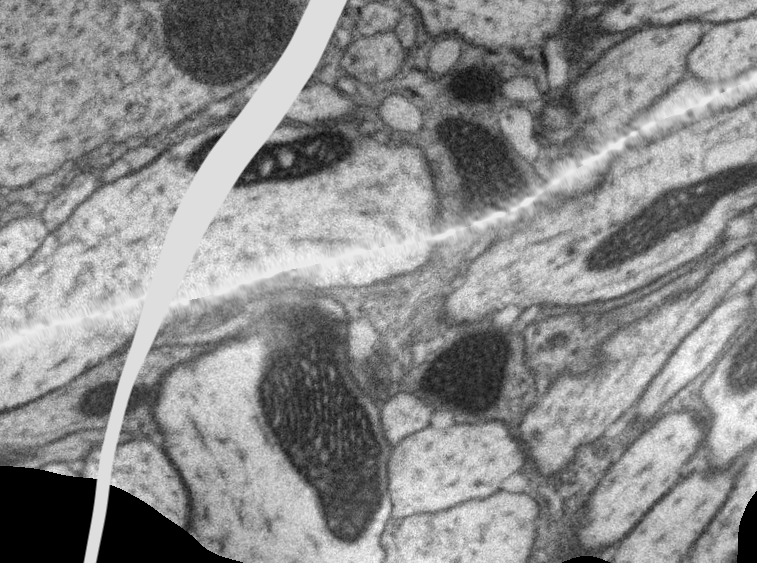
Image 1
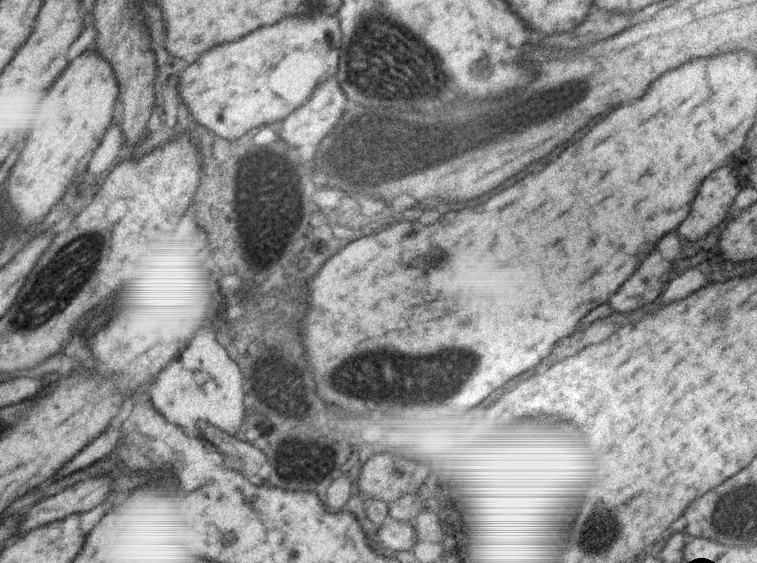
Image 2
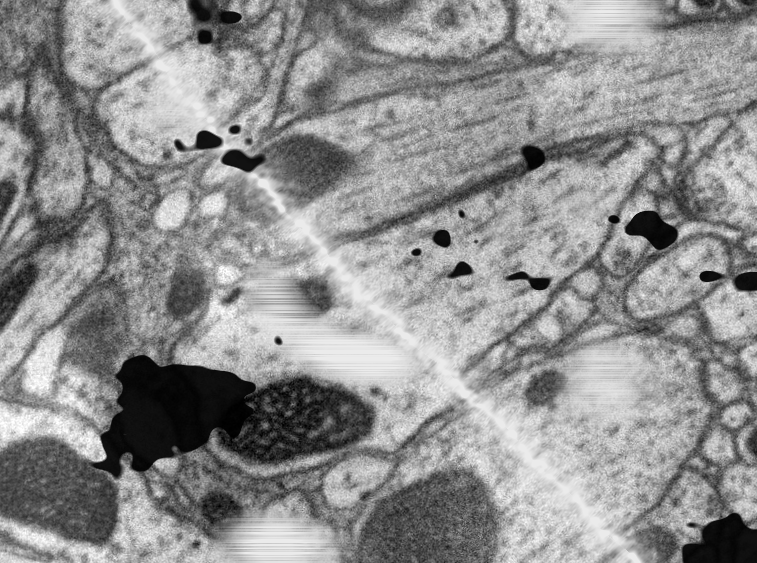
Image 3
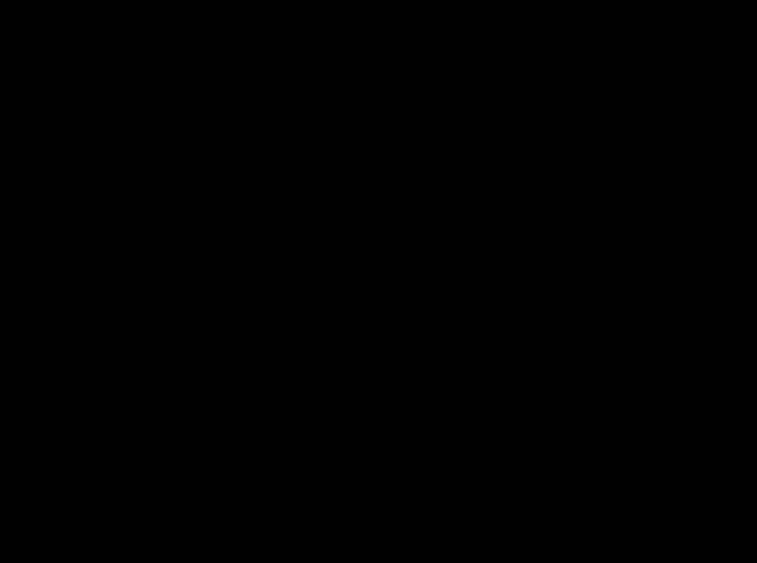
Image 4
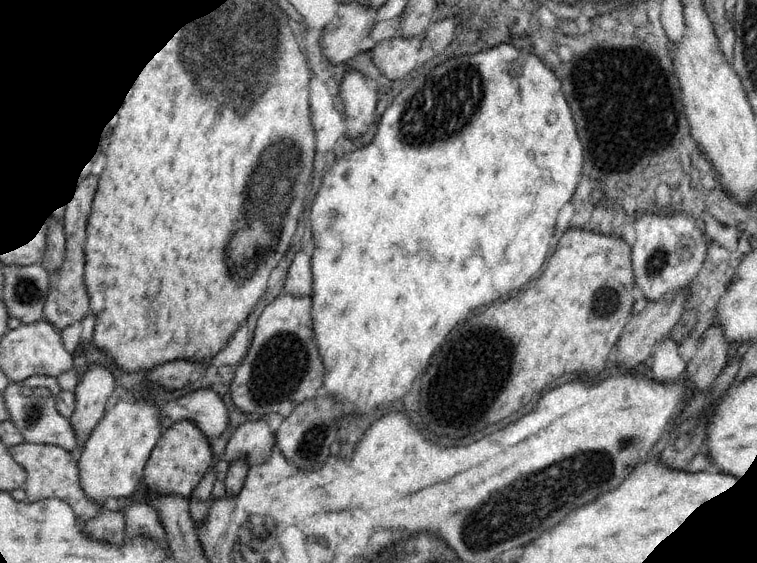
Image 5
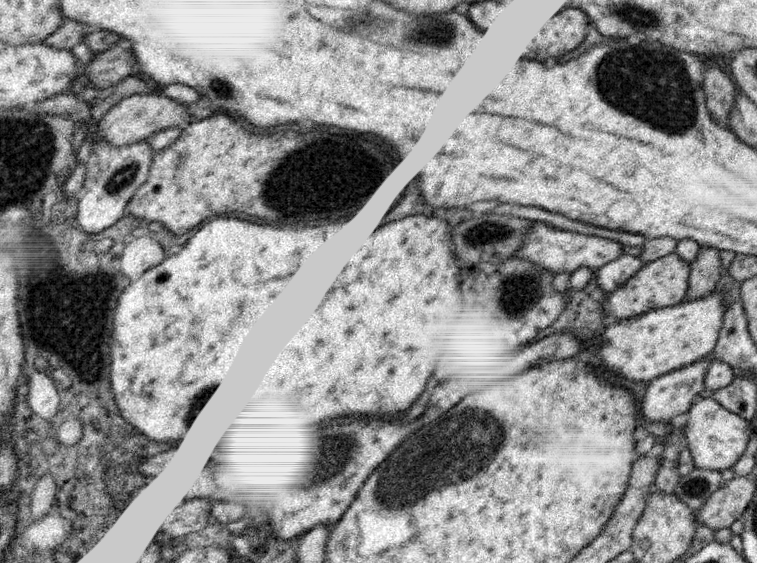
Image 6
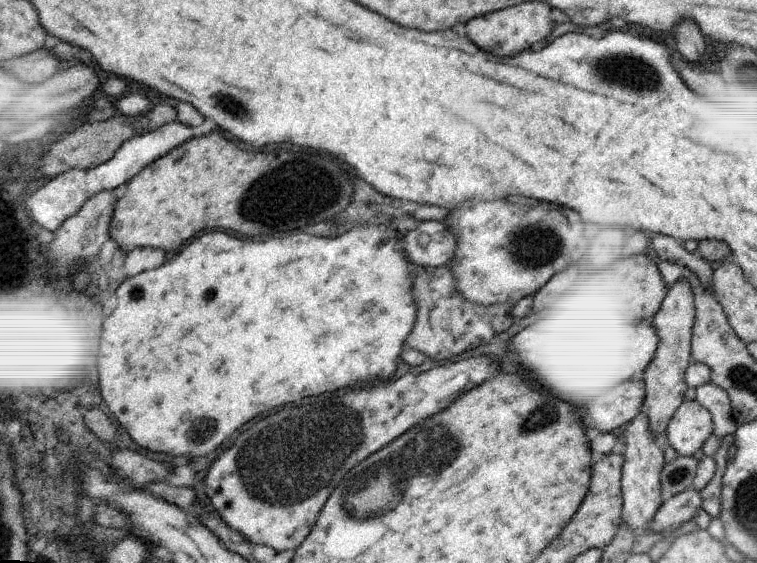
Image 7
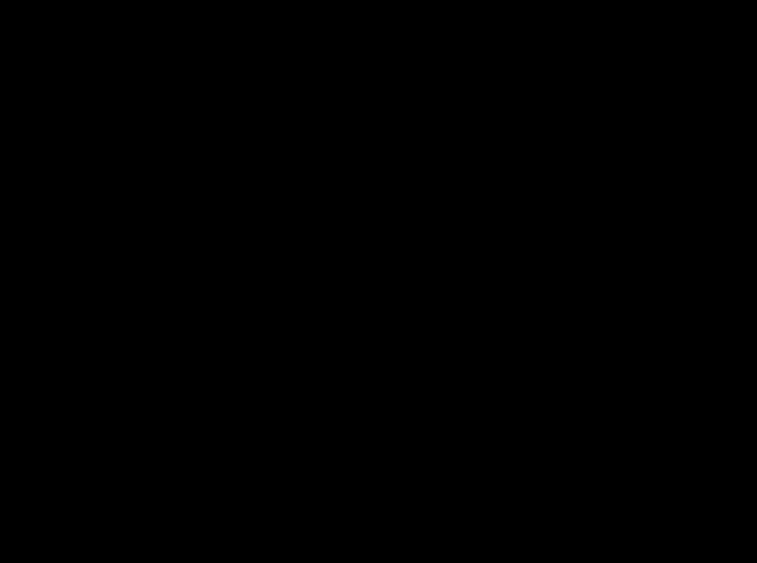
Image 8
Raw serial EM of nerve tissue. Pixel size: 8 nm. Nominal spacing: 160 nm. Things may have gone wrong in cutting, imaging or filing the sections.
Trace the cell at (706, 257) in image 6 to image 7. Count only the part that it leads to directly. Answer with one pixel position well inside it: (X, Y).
(666, 382)

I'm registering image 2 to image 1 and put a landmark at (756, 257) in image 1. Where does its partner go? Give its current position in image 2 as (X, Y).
(28, 328)

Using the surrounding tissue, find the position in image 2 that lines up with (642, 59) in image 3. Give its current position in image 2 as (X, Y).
(695, 24)

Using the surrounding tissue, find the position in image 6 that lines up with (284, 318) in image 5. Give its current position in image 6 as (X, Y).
(509, 332)

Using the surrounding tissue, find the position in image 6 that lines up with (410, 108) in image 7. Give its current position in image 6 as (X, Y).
(399, 99)

